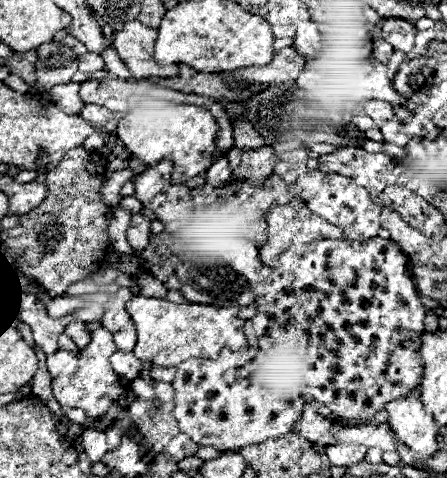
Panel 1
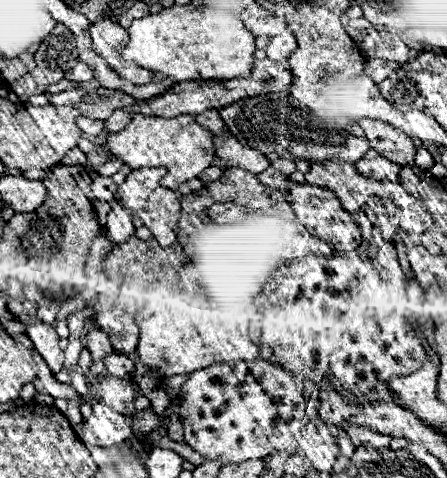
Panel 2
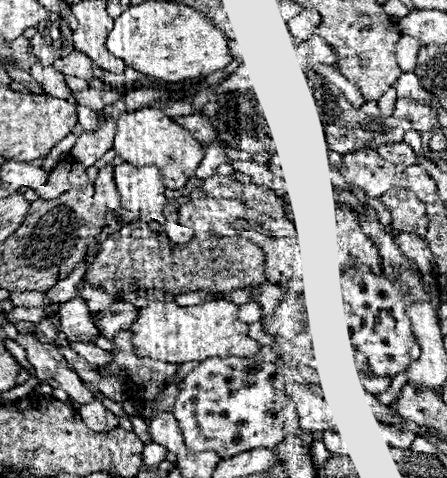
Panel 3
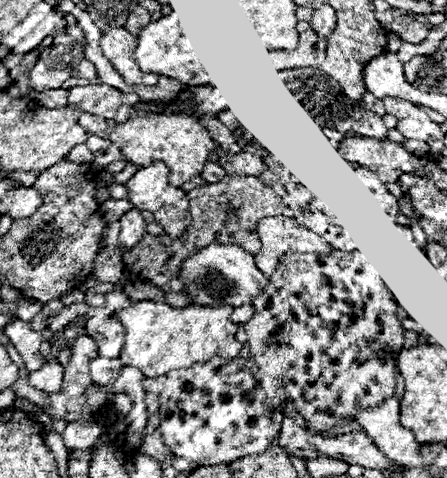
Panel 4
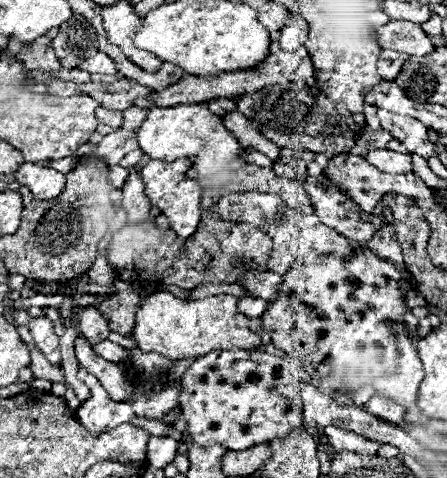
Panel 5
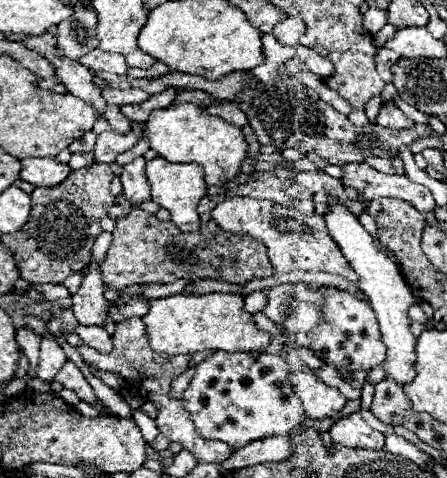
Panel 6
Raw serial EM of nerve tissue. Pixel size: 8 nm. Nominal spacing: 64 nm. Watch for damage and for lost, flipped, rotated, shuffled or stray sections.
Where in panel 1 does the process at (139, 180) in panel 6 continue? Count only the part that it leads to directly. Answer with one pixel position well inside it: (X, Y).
(139, 231)

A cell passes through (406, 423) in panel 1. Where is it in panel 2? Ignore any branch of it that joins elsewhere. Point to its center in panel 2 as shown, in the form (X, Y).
(419, 389)

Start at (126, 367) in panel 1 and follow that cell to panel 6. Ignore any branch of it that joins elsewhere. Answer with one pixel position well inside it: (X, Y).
(97, 338)

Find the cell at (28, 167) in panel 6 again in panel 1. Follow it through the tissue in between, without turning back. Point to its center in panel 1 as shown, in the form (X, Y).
(23, 197)

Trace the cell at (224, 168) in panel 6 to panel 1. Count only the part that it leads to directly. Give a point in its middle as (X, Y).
(188, 135)

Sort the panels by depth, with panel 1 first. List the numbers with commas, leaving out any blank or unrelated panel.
1, 4, 2, 5, 3, 6

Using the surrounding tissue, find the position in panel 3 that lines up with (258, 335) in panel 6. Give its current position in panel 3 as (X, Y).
(254, 342)

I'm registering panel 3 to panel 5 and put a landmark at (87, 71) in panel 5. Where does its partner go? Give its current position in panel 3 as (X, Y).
(63, 73)

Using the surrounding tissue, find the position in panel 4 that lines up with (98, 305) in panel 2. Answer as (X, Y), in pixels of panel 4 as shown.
(82, 307)

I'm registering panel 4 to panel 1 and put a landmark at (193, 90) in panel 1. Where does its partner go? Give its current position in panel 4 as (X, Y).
(178, 101)

